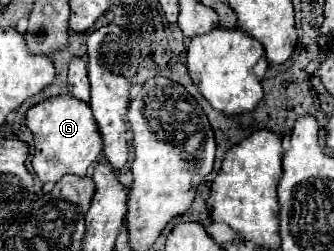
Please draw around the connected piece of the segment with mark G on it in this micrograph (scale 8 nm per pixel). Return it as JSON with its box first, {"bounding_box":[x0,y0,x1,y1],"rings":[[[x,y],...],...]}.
{"bounding_box":[26,95,102,183],"rings":[[[56,95],[36,103],[26,113],[26,125],[34,135],[32,169],[42,183],[56,183],[66,173],[86,175],[88,167],[102,153],[102,137],[90,105],[72,95]]]}

